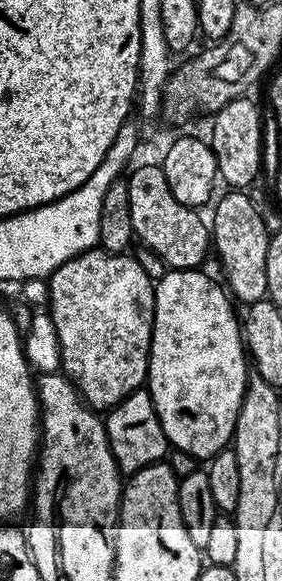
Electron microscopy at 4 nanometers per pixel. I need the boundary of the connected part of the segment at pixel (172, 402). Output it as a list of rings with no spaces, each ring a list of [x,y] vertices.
[[[171,269],[157,282],[155,287],[155,326],[151,336],[151,358],[147,364],[147,380],[145,385],[151,394],[155,410],[161,419],[161,427],[165,431],[168,442],[174,448],[185,451],[189,455],[196,457],[196,459],[213,458],[221,450],[228,448],[232,444],[235,436],[237,415],[241,411],[241,403],[243,402],[243,396],[247,393],[247,382],[249,380],[249,358],[243,343],[241,321],[237,313],[235,317],[236,306],[229,296],[228,290],[218,280],[216,281],[211,277],[206,277],[203,271],[199,269]]]

